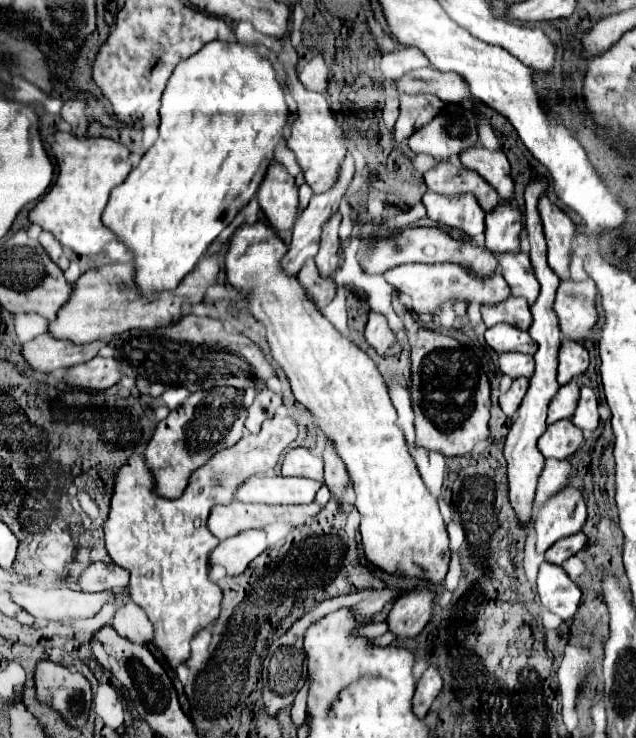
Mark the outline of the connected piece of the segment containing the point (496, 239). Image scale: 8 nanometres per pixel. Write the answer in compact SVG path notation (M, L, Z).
M501 200L485 216L485 246L495 252L515 252L519 250L519 232L523 230L523 216L517 206Z

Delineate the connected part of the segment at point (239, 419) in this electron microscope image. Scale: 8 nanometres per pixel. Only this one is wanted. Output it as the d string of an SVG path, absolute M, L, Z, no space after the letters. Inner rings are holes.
M229 388L195 392L157 424L155 434L143 452L145 464L155 480L153 492L157 496L165 496L169 500L181 498L195 470L205 466L217 452L231 448L241 440L243 424L247 418L247 412L239 406L241 398L243 392L231 392Z

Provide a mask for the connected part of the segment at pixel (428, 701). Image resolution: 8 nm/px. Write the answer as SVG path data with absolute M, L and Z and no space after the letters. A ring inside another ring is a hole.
M429 666L425 670L425 674L419 678L417 690L415 690L415 696L413 696L413 712L419 718L427 716L433 700L441 692L441 686L443 686L443 678L441 678L439 670L435 666Z

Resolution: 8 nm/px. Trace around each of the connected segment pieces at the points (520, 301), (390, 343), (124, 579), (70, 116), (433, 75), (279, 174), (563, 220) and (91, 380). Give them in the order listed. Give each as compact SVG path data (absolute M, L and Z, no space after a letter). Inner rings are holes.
M509 296L499 304L483 304L481 314L483 314L483 322L487 328L499 322L507 322L521 330L527 330L531 324L529 304L525 298L517 298L517 296Z
M373 310L369 312L365 338L377 350L377 354L381 354L381 356L395 356L403 350L395 332L389 328L387 318L379 312L373 312Z
M91 564L81 576L79 586L83 592L103 592L103 590L123 590L129 584L129 572L117 564Z
M73 98L73 100L67 100L63 110L61 110L61 116L65 122L69 122L73 128L75 124L83 124L85 128L89 126L87 118L85 118L85 108L87 108L87 102L81 100L81 98Z
M419 68L405 74L397 82L399 92L429 92L443 102L459 104L469 98L469 84L457 72L439 72L435 68Z
M273 162L257 192L259 206L275 230L293 230L299 220L299 196L293 176Z
M545 194L539 198L539 214L547 240L549 266L559 278L569 278L569 254L575 236L575 224Z
M95 356L93 360L89 360L85 364L77 364L77 366L69 368L69 376L65 380L67 380L67 384L73 384L73 386L105 390L121 380L119 362L115 358Z

